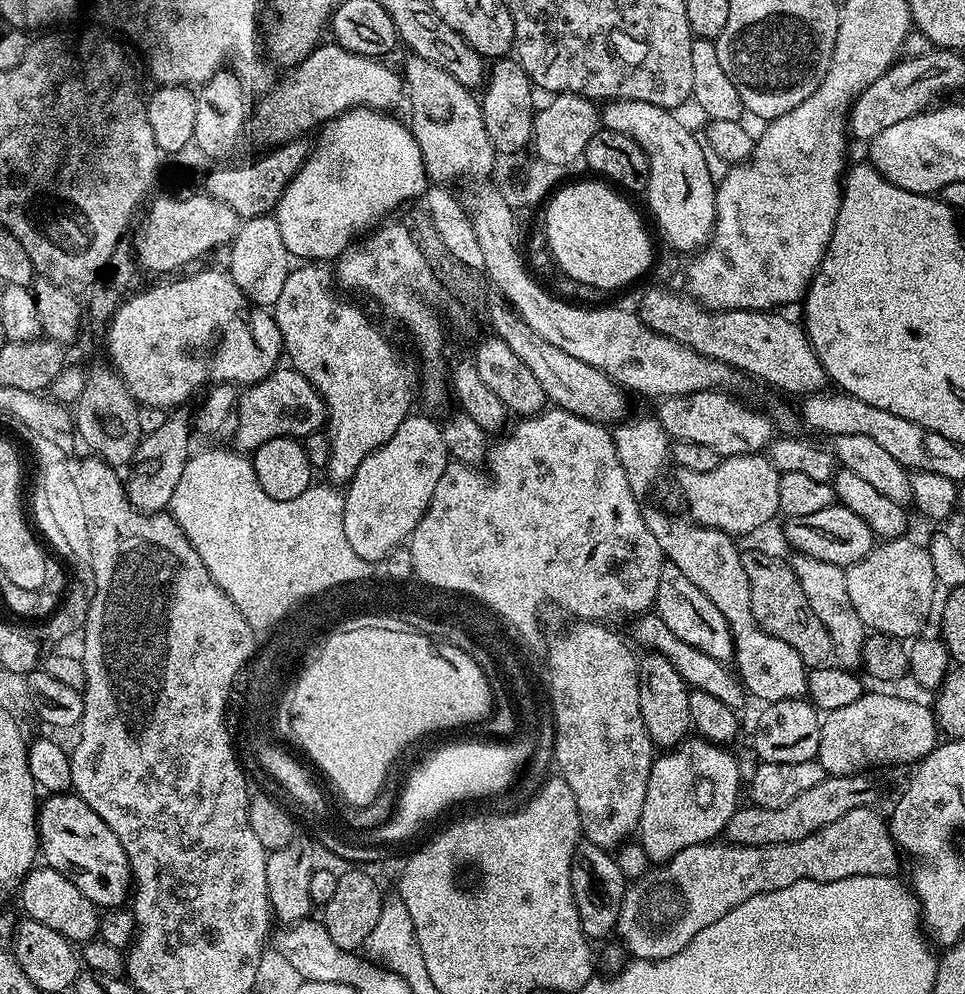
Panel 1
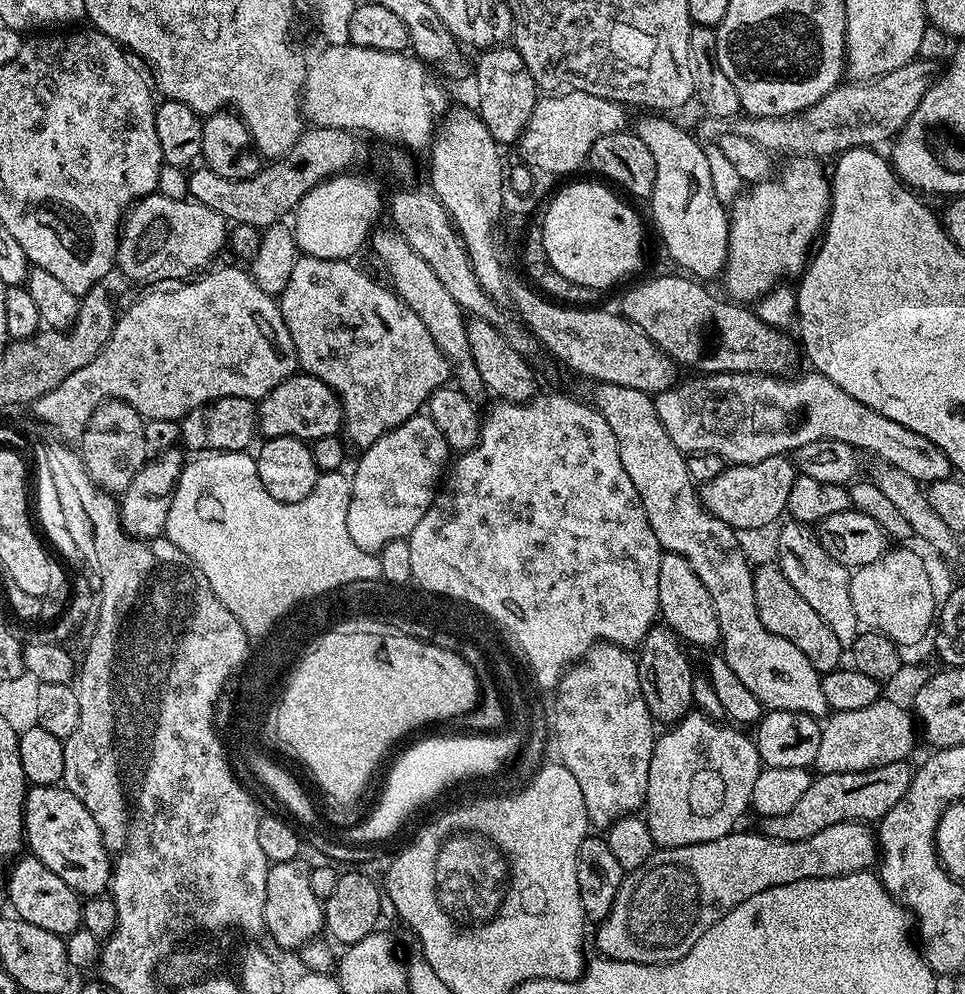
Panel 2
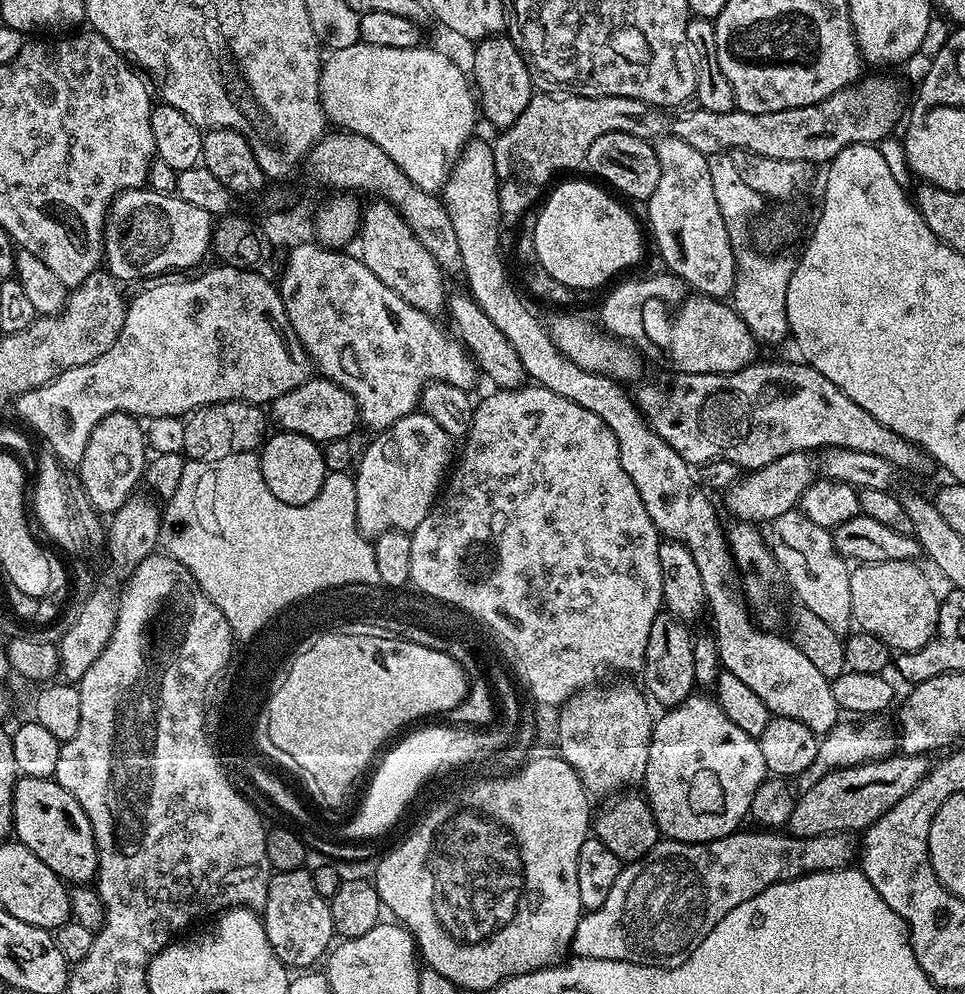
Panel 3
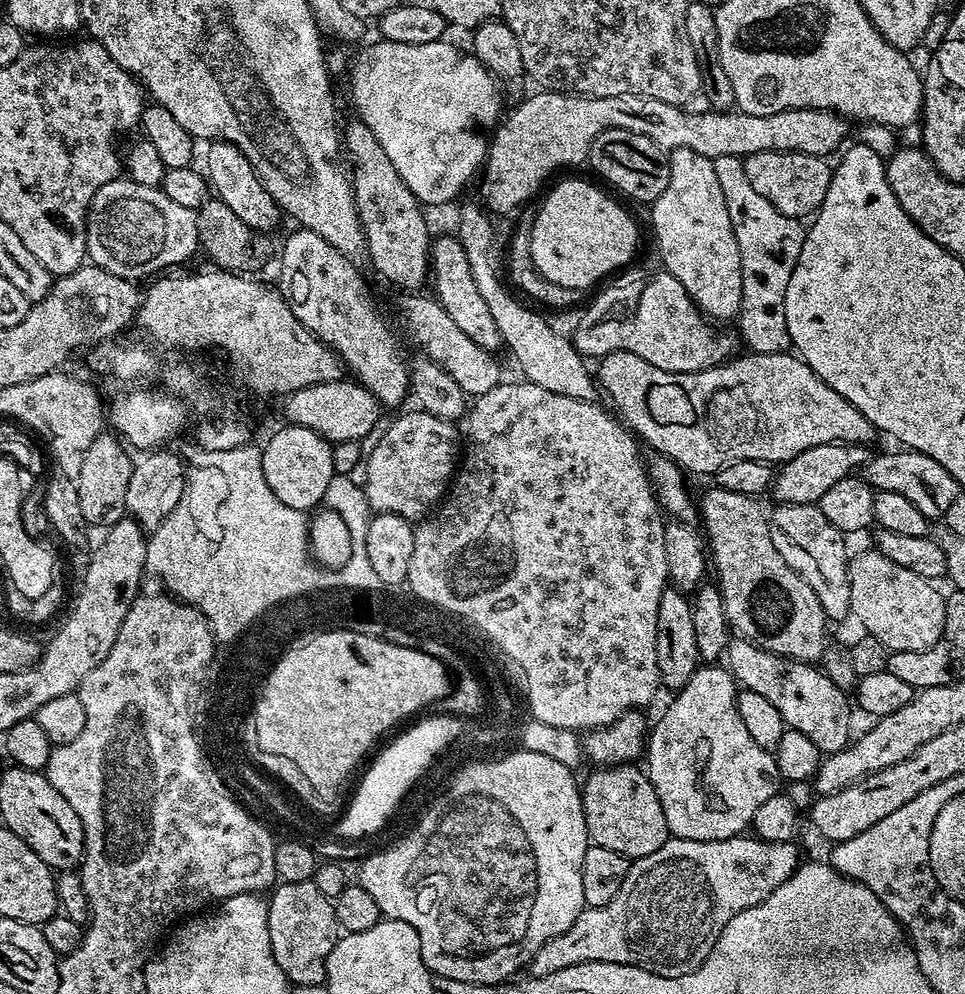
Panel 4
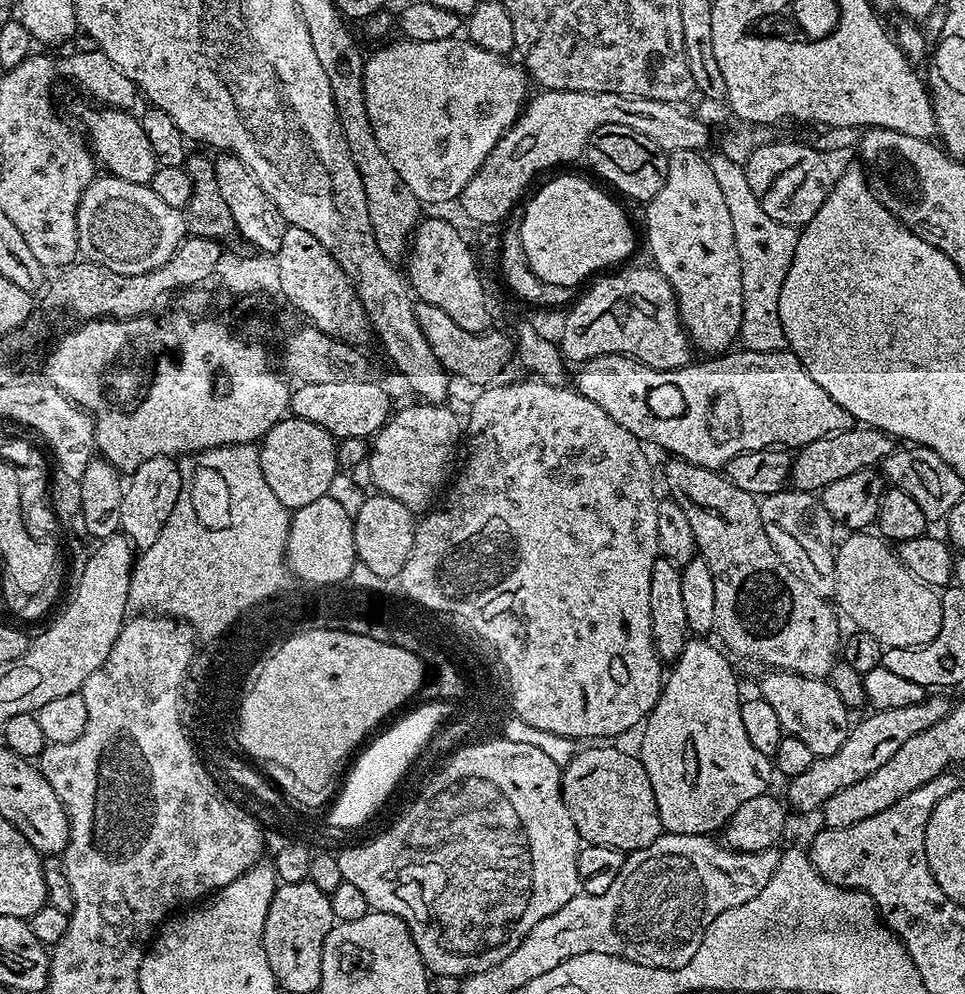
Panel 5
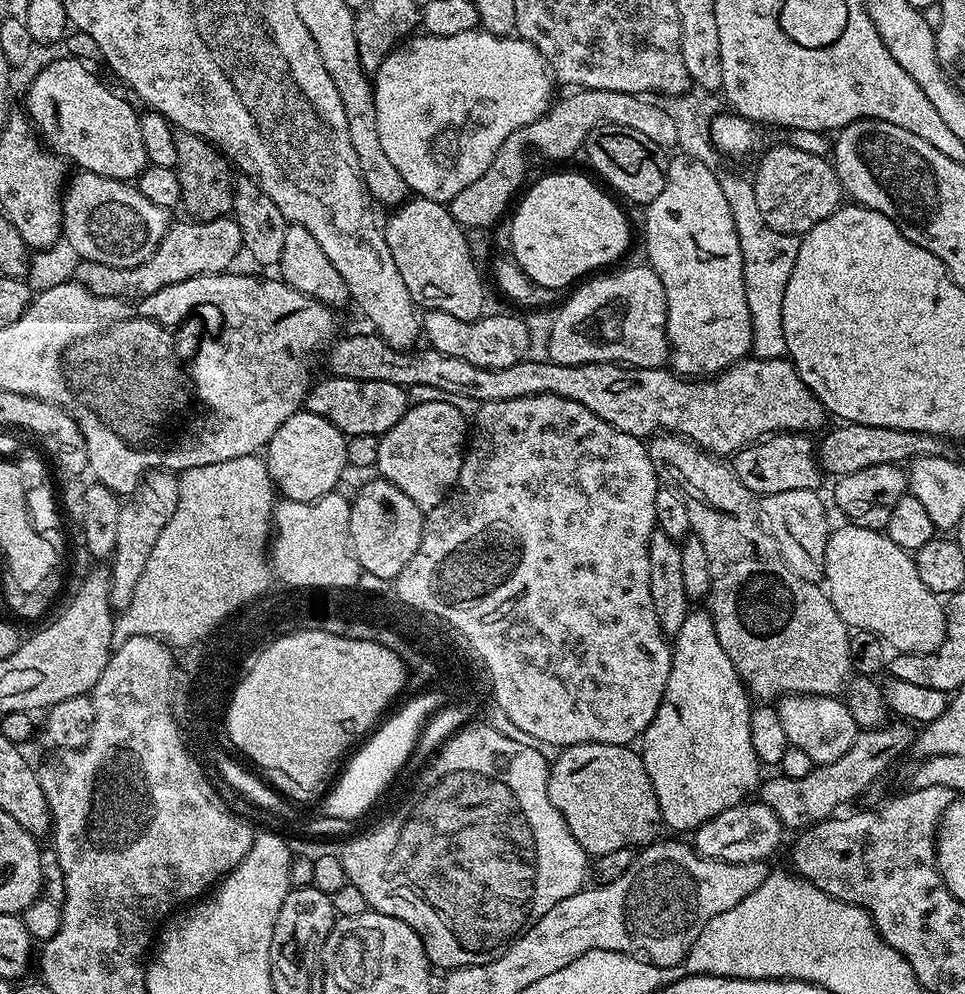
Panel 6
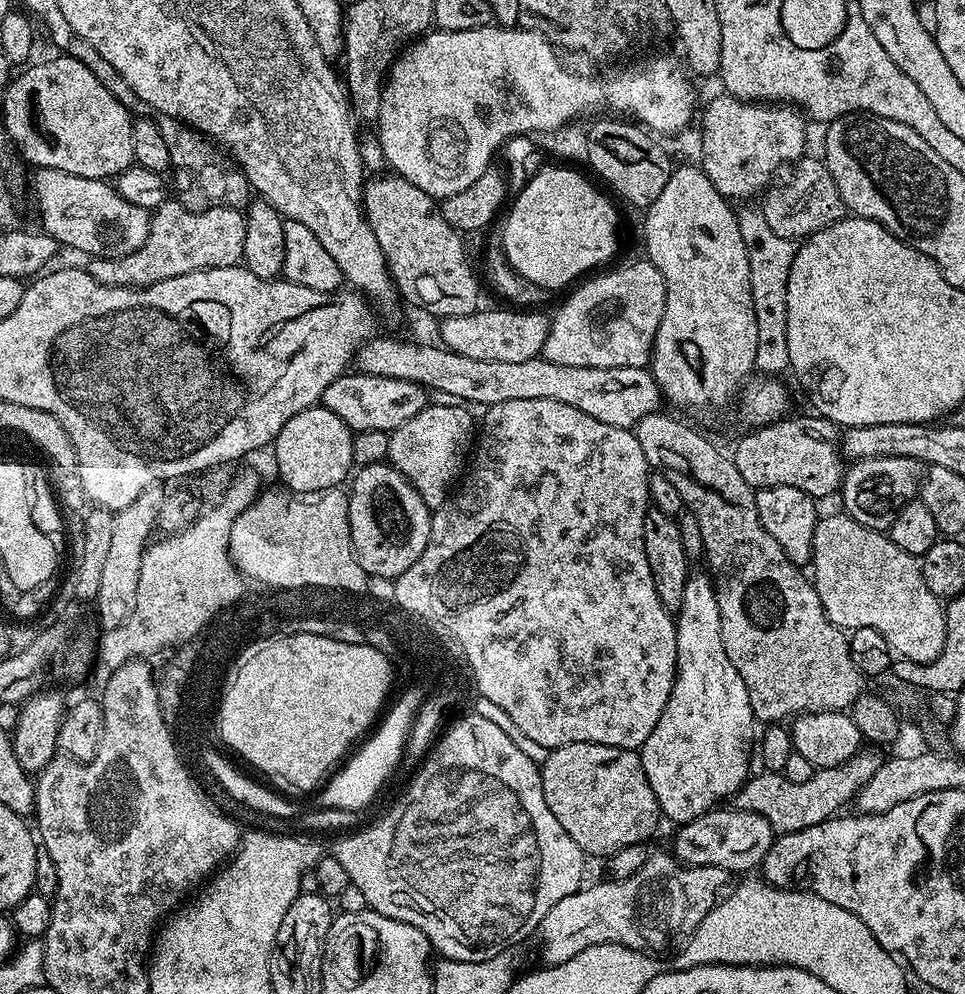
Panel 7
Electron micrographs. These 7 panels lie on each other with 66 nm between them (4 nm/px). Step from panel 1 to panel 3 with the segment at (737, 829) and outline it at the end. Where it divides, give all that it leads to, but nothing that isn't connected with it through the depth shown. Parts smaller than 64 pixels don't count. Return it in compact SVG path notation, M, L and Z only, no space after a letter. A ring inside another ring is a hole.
M893 754L875 763L830 772L812 789L796 796L796 805L786 825L787 831L793 836L825 836L831 832L856 834L856 831L866 830L875 820L882 818L882 814L898 806L898 802L902 802L902 798L906 798L918 782L922 782L929 767L927 755Z

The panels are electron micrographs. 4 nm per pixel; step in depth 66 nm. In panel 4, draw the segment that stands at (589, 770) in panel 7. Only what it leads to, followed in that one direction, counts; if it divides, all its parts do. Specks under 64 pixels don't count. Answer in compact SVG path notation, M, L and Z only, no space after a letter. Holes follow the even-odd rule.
M626 763L599 767L581 787L583 816L591 843L622 853L626 858L653 853L670 836L657 792L647 773L636 766Z

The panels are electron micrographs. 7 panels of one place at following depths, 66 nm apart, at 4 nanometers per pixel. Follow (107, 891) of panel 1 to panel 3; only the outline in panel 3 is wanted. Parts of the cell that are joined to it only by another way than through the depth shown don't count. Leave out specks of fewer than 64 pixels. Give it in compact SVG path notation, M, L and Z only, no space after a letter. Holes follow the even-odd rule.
M20 776L17 779L12 791L12 827L15 839L34 850L34 854L38 854L38 858L42 858L42 862L46 862L46 866L50 866L50 870L54 870L54 874L58 874L61 880L72 886L95 881L96 843L90 818L86 818L86 810L78 806L74 794L66 791L55 778L47 780Z

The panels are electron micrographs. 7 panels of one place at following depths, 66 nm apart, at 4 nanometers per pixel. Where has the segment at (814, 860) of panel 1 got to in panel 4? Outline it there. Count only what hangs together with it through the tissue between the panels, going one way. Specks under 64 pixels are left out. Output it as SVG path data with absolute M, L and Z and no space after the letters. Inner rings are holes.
M741 834L739 836L731 836L725 840L677 840L669 838L664 844L658 846L658 850L653 853L646 853L635 857L629 863L628 872L620 879L618 890L614 894L614 898L610 898L610 902L606 902L597 908L585 907L576 913L571 925L564 931L557 933L556 936L549 936L543 944L535 949L536 957L532 960L532 972L537 975L544 975L553 972L558 968L566 966L574 966L575 964L584 964L590 962L614 962L615 964L629 964L630 966L638 966L639 968L650 968L653 970L676 970L684 964L696 952L696 947L707 941L727 920L734 914L738 914L743 908L754 906L758 901L764 900L770 895L775 888L780 886L782 882L795 872L801 863L802 857L796 853L795 843L792 840L762 840L752 834Z

